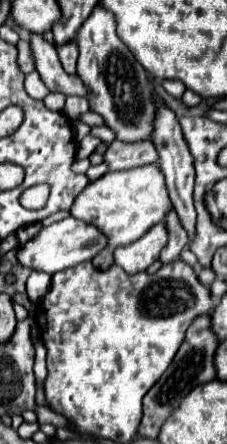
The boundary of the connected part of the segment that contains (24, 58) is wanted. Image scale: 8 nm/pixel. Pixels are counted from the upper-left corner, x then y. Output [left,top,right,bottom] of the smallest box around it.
[17,35,35,75]

